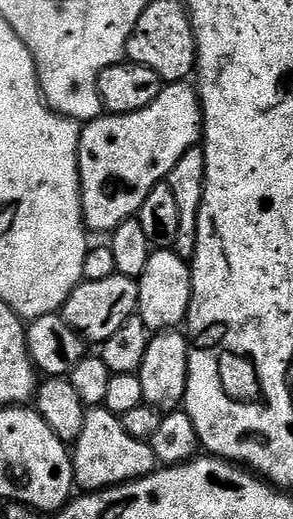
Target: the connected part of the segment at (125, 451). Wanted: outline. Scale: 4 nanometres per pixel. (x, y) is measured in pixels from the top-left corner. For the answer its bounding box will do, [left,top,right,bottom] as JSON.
[70,405,158,493]

